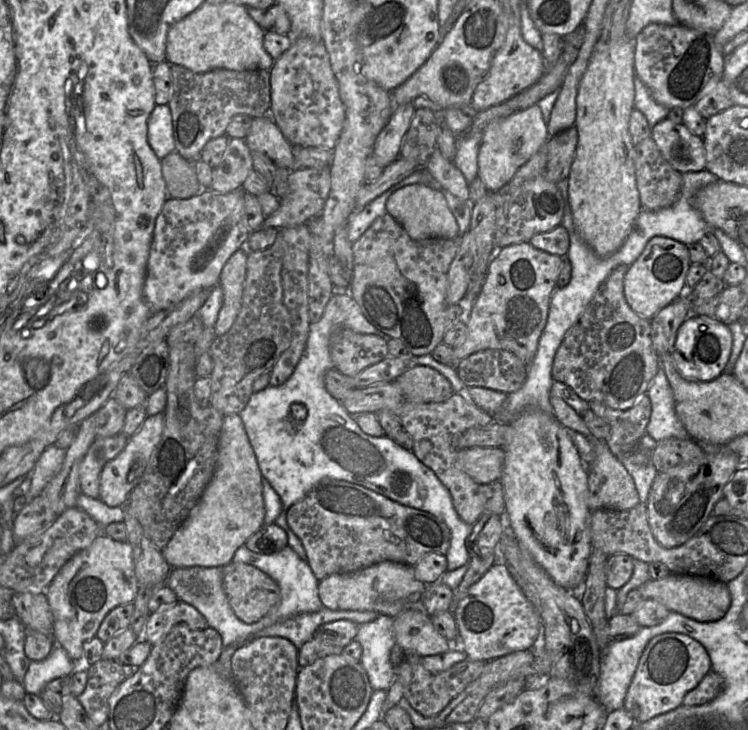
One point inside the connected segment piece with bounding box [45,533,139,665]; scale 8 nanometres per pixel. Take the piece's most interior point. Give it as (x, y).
(94, 581)

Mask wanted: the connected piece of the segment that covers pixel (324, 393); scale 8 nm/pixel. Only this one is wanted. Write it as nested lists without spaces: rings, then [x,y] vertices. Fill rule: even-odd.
[[[334,286],[334,293],[321,319],[310,324],[306,348],[291,377],[281,386],[269,385],[253,393],[239,414],[261,475],[267,479],[281,500],[281,512],[273,523],[285,531],[288,546],[306,561],[303,545],[287,523],[287,512],[290,507],[299,502],[323,479],[361,485],[399,504],[428,512],[448,526],[451,541],[445,555],[447,571],[438,582],[455,591],[468,569],[470,559],[466,539],[471,534],[473,525],[465,523],[459,517],[449,490],[433,470],[419,461],[413,451],[405,450],[385,435],[373,437],[364,433],[341,402],[326,390],[325,373],[334,368],[329,350],[330,336],[339,326],[361,334],[376,335],[386,341],[392,338],[366,319],[349,290],[336,290]],[[295,403],[306,408],[305,420],[291,421],[290,409]]]

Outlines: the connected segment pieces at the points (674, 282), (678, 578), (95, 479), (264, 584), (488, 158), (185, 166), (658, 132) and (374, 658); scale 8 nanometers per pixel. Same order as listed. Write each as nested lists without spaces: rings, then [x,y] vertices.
[[[664,236],[652,237],[637,260],[629,266],[624,278],[624,296],[631,309],[650,321],[661,309],[684,294],[690,265],[685,244]]]
[[[673,574],[659,579],[650,579],[638,590],[644,599],[652,599],[663,604],[668,610],[680,613],[699,622],[712,622],[725,616],[731,605],[727,583],[709,577],[688,574]]]
[[[120,432],[110,437],[96,437],[79,466],[81,492],[99,498],[100,474],[105,464],[126,446],[129,437]]]
[[[230,562],[223,566],[222,581],[232,611],[247,624],[260,620],[280,600],[277,583],[246,563]]]
[[[538,104],[488,124],[483,130],[478,154],[478,176],[487,191],[494,193],[509,183],[518,169],[545,145],[549,138],[547,123]]]
[[[172,152],[161,159],[161,172],[167,194],[175,199],[187,199],[199,194],[203,188],[199,184],[193,161]]]
[[[669,118],[651,128],[663,158],[678,172],[698,172],[706,170],[706,151],[703,139],[694,135],[682,123],[674,123]]]
[[[380,615],[371,622],[360,624],[355,640],[358,641],[362,647],[360,664],[368,676],[372,689],[387,691],[396,679],[396,669],[390,661],[391,649],[396,645],[393,618]]]

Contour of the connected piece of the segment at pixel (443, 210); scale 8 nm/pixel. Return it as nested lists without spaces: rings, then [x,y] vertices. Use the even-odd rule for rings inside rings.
[[[411,184],[395,191],[387,200],[386,212],[395,218],[414,240],[428,238],[454,239],[459,227],[441,191],[423,184]]]

